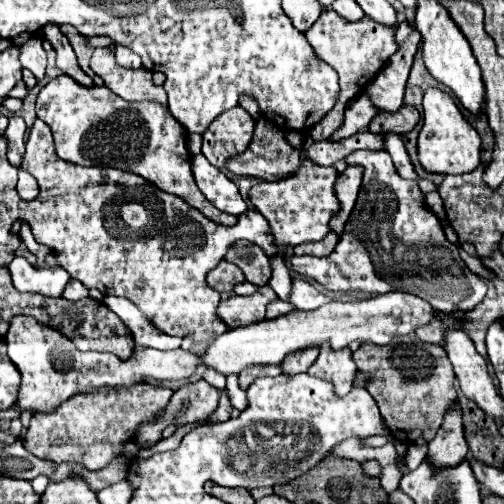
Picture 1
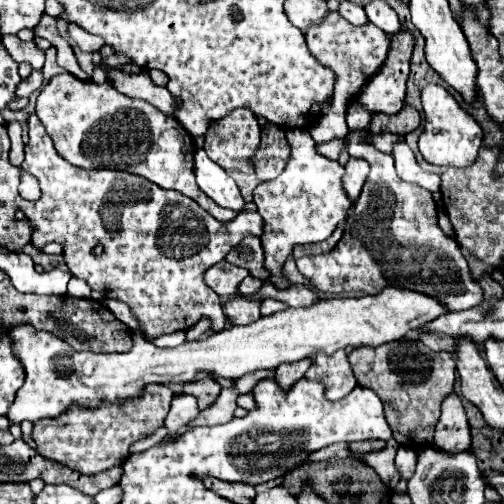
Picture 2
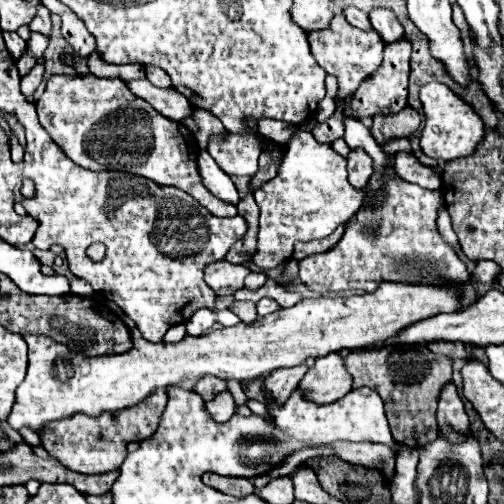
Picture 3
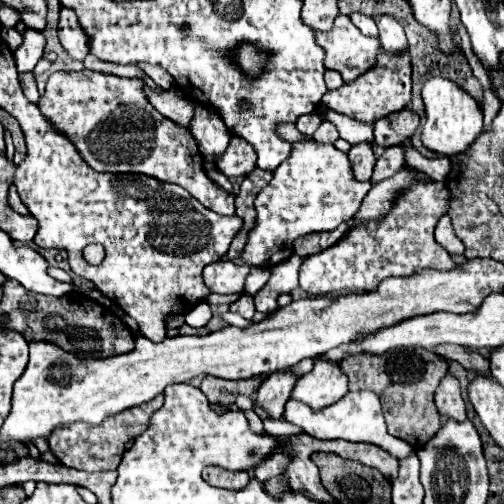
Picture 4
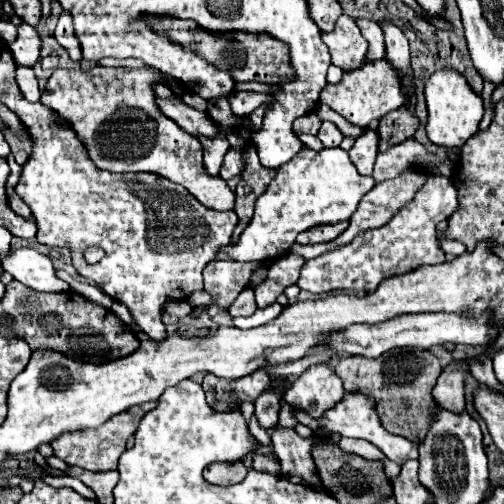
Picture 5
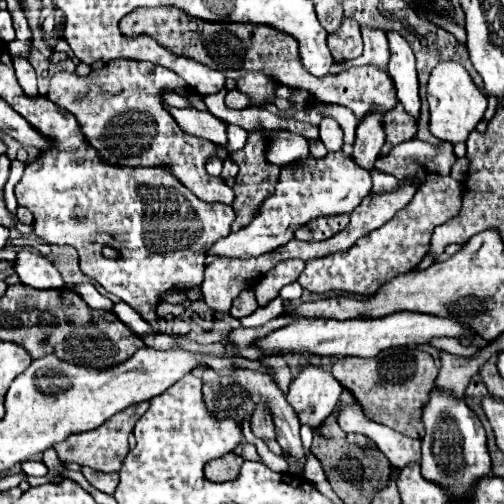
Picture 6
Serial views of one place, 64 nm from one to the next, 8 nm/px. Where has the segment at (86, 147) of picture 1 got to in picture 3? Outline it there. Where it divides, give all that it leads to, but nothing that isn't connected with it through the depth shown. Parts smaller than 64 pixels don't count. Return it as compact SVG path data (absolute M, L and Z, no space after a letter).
M76 74L76 76L50 76L46 90L42 98L36 102L36 110L40 116L40 124L46 128L46 132L52 136L64 152L68 152L68 158L72 158L76 164L88 170L116 170L116 172L130 172L144 178L154 180L156 184L164 186L176 186L190 196L194 196L208 212L214 216L236 216L236 206L230 202L224 202L202 184L202 176L198 172L198 144L194 136L182 126L176 124L164 116L160 116L148 102L134 96L130 88L124 84L124 80L118 78L98 78L94 74Z

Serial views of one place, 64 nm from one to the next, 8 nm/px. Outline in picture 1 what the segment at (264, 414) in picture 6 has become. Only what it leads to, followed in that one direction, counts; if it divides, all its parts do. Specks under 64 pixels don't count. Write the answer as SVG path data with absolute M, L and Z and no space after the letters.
M308 348L308 352L300 352L300 356L290 356L288 360L284 360L284 364L280 364L282 374L294 376L298 372L306 372L314 364L316 356L318 356L318 348Z

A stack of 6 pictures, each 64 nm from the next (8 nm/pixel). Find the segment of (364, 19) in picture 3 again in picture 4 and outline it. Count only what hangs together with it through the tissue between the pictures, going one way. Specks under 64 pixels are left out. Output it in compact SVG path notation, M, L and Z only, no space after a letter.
M354 12L354 14L350 14L350 20L354 22L354 26L358 26L358 30L360 30L364 36L374 36L374 38L378 38L378 28L376 28L376 22L374 22L372 18Z

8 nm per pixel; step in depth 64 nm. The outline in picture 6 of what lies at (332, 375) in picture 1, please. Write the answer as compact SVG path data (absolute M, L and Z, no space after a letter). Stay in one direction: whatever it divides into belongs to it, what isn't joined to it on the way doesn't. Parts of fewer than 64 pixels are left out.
M306 366L290 384L288 404L296 410L300 424L318 428L336 408L342 384L326 370Z

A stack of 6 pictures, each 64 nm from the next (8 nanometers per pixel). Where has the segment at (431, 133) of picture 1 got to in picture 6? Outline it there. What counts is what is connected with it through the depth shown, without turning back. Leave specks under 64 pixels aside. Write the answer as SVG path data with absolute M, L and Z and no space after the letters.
M458 60L440 62L428 80L428 102L430 102L430 132L444 142L464 142L468 134L482 120L488 106L486 94L472 82L470 74Z

